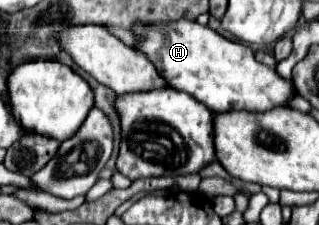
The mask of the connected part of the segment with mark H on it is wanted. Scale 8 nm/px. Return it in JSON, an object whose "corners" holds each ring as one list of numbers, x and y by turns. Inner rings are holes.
{"corners":[[174,21,172,25,156,25,156,29,136,25,134,33,144,39,136,45,136,49,148,55,148,59,160,69,160,75,174,89,204,103,214,115,242,109,260,113,274,107,288,107,296,97,294,83,280,77,276,69,256,61,254,51,248,45,234,43,200,23]]}

